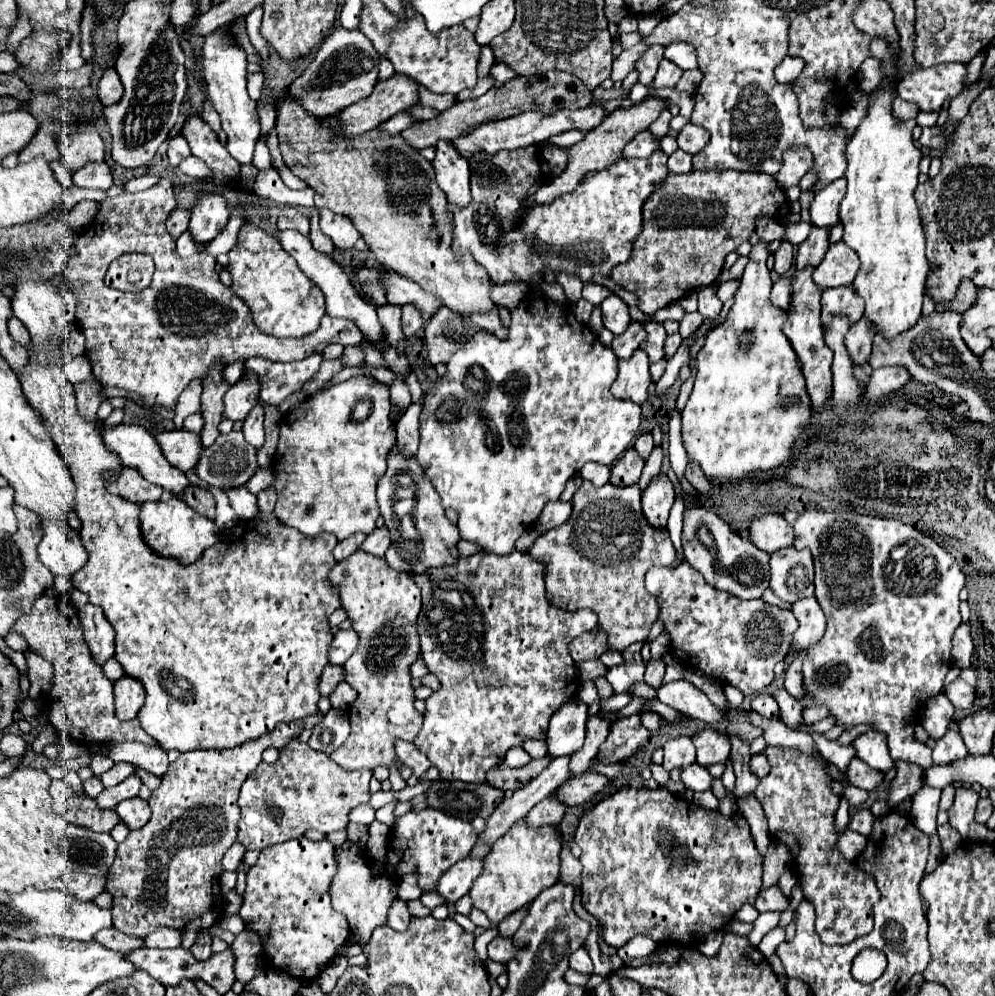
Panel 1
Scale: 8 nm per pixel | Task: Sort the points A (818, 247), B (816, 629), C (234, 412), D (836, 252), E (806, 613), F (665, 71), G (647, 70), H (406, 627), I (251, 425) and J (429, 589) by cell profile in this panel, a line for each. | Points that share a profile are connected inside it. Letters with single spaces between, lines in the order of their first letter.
A
B E
C
D
F
G
H
I
J

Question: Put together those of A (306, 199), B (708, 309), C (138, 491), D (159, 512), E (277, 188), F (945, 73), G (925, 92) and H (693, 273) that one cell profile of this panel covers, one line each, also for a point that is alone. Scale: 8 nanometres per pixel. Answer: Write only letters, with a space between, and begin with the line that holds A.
A E
B
C
D
F G
H

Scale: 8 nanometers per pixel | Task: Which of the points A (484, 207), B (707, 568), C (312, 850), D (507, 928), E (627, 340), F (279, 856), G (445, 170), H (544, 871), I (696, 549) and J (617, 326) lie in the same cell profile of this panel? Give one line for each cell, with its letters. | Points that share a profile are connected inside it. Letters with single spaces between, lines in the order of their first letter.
A
B I
C F
D
E
G
H
J

